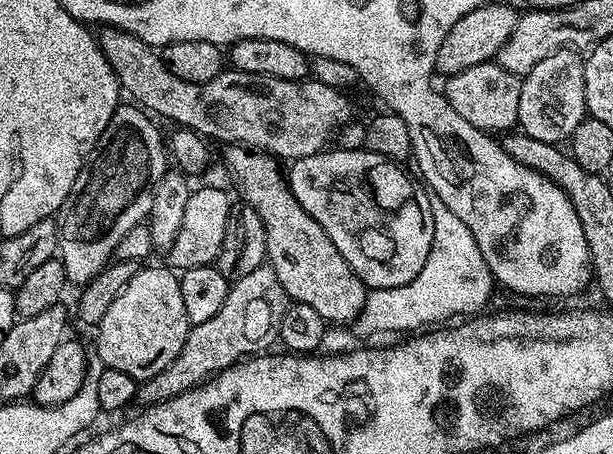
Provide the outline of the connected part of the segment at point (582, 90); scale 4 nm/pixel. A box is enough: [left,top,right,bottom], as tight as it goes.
[518,52,587,144]

